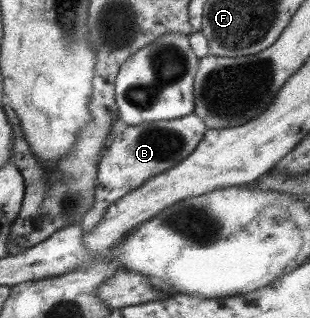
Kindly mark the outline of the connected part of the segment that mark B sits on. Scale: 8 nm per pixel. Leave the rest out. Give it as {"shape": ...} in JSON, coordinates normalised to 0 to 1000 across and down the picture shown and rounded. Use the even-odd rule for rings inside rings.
{"shape":[[[623,352],[532,384],[468,381],[442,393],[390,396],[316,503],[303,635],[255,701],[265,726],[300,720],[329,692],[352,645],[406,607],[445,594],[477,563],[594,506],[648,447],[661,409],[661,390]]]}

